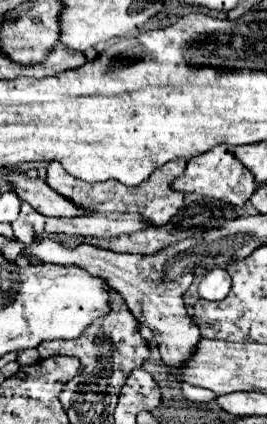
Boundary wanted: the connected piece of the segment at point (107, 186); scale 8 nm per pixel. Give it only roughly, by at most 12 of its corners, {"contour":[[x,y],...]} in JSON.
{"contour":[[171,160],[139,186],[83,182],[59,162],[47,184],[87,212],[137,212],[165,226],[183,206],[171,182],[187,162]]}

